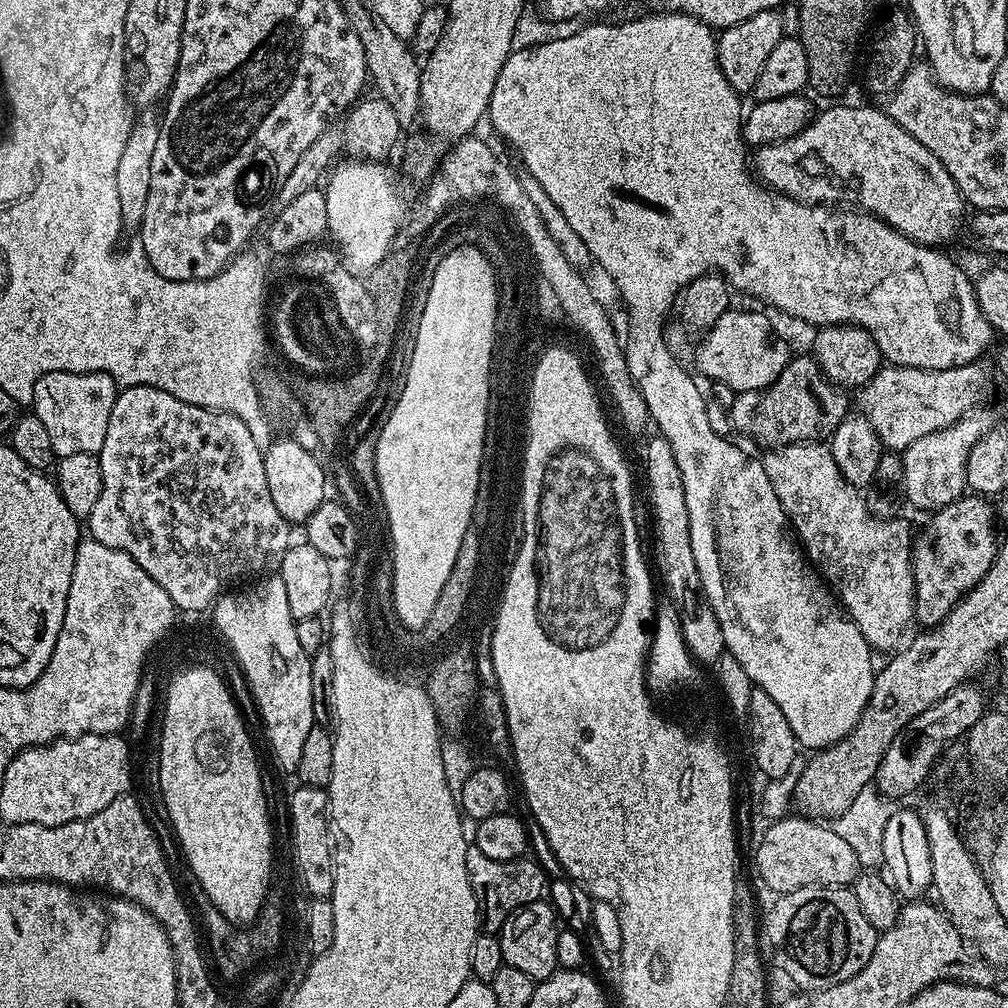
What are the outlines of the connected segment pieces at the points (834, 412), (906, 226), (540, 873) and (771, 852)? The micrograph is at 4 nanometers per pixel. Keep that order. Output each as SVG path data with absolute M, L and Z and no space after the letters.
M793 355L780 377L763 389L761 400L752 412L752 436L764 450L787 444L827 441L842 418L849 415L848 396L845 389L837 388L827 380L811 355Z
M840 104L837 108L828 108L821 116L820 113L813 115L807 126L798 134L794 134L785 140L780 140L776 144L759 145L759 147L755 149L755 152L755 175L759 177L771 191L779 192L782 196L789 196L795 200L800 200L804 204L851 206L853 209L869 212L871 216L876 216L879 220L885 220L895 232L900 232L906 238L910 238L919 244L927 244L929 246L943 245L943 240L950 239L951 236L959 230L960 223L964 220L966 201L964 195L958 190L954 178L950 178L946 166L942 166L942 162L938 162L938 158L934 158L934 154L930 154L930 150L926 150L926 146L922 146L922 142L918 142L918 138L906 134L906 130L902 130L902 126L898 126L898 122L894 122L894 118L890 118L887 111L881 109L879 112L876 108L855 108L852 104Z
M474 846L466 850L466 874L476 899L476 919L485 933L499 933L500 927L520 908L541 899L544 893L546 873L535 859L499 860L482 854Z
M785 814L767 825L768 829L756 844L756 872L772 894L813 885L822 888L848 886L860 875L862 866L854 850L846 846L846 838L841 838L835 827L828 825L827 828L824 824L827 823L799 814Z

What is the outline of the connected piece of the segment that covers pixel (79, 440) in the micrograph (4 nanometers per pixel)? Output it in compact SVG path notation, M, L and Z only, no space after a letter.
M47 372L34 386L34 414L50 437L57 457L83 452L99 453L106 442L110 410L114 410L118 385L105 372Z

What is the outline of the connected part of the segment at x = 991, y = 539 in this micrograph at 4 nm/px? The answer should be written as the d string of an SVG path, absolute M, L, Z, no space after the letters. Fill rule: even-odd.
M965 494L959 500L935 509L931 513L932 521L928 532L915 537L912 545L912 573L916 579L916 615L915 623L920 626L935 626L944 619L944 615L958 601L963 600L983 576L988 573L996 560L998 535L996 536L996 516L987 499L979 494Z

